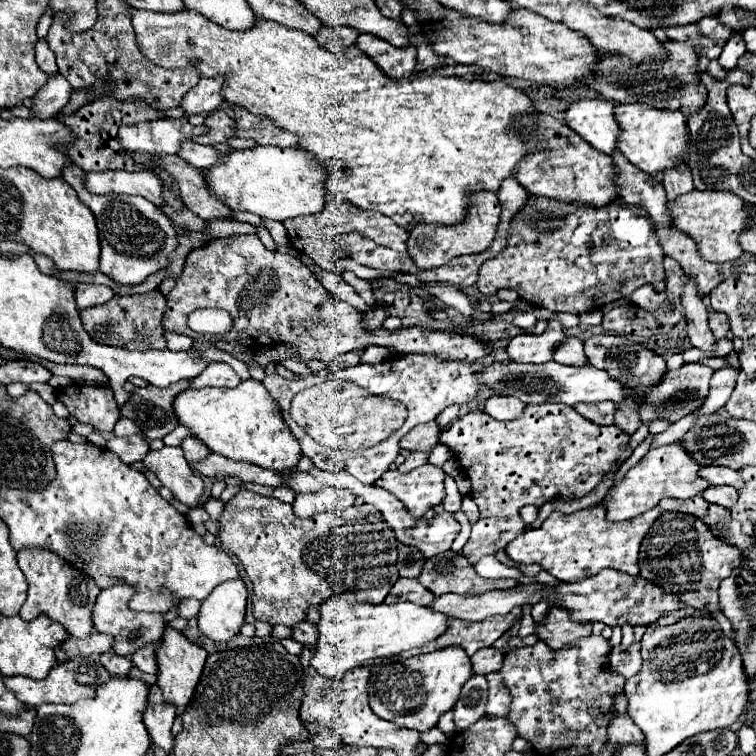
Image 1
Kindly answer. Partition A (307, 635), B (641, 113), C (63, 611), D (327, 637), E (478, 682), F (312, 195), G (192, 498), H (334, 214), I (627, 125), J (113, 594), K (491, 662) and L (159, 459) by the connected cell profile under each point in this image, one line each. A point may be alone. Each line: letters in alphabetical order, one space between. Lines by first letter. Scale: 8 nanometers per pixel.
A
B I
C
D
E
F
G L
H
J
K

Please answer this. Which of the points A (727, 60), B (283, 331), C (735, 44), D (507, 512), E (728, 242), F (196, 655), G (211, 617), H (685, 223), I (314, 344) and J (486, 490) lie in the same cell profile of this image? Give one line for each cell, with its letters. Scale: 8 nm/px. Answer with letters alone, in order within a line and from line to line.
A C
B I
D J
E H
F
G

